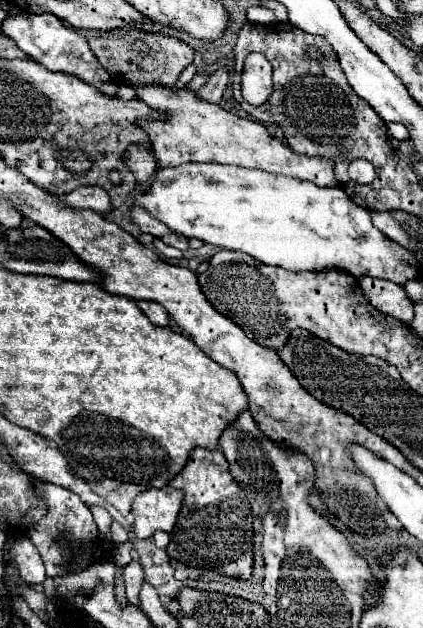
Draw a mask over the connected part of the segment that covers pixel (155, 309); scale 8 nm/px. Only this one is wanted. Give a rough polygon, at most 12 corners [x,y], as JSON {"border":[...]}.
{"border":[[136,301],[152,323],[170,327],[170,315],[160,303]]}

